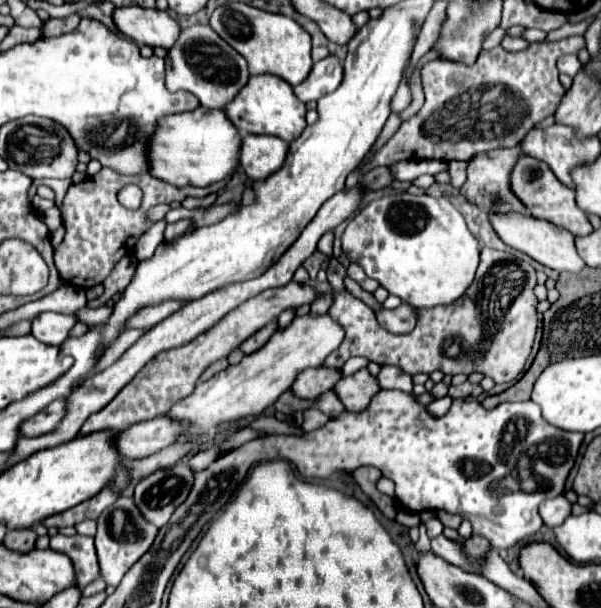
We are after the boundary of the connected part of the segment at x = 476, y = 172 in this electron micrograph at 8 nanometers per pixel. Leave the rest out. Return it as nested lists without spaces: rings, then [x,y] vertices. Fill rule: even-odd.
[[[521,147],[513,149],[495,149],[487,153],[479,153],[469,161],[467,169],[467,181],[461,187],[461,193],[475,203],[479,209],[487,213],[525,213],[531,215],[529,209],[513,195],[513,189],[509,189],[509,173],[513,173],[513,165],[517,165],[519,157],[523,155]]]

